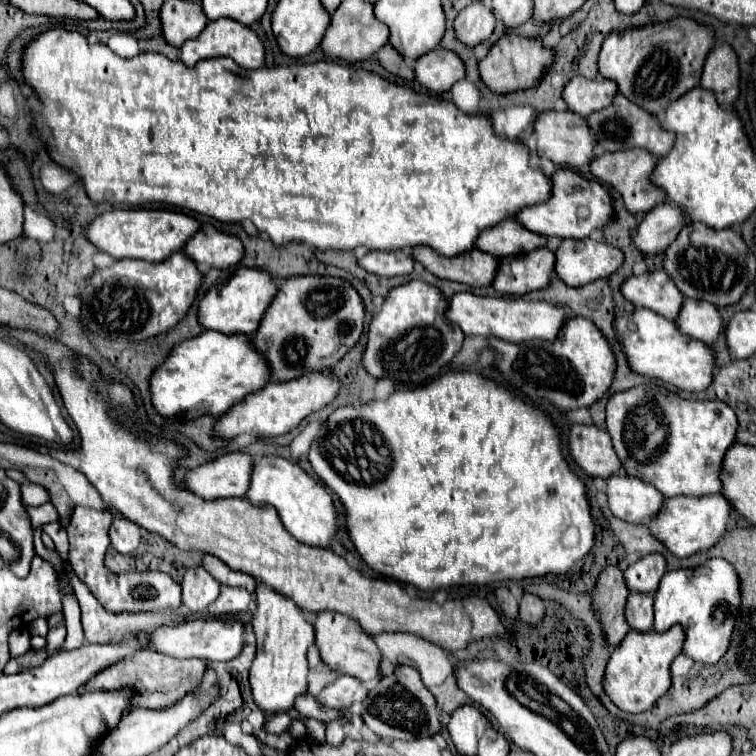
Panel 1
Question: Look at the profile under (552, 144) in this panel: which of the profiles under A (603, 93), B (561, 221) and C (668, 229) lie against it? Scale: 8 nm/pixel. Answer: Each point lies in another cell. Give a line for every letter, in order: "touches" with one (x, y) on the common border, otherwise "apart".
A: touches (575, 113)
B: touches (568, 167)
C: apart

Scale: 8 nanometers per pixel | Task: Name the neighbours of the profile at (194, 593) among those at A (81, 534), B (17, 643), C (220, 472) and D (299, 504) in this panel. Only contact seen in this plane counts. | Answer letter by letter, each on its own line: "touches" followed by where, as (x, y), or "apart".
A: touches (181, 595)
B: apart
C: apart
D: apart

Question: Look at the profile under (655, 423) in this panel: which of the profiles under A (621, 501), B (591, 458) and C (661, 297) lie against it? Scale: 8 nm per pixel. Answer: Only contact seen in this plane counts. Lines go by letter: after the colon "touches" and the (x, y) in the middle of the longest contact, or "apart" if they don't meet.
A: touches (645, 482)
B: touches (614, 449)
C: apart

